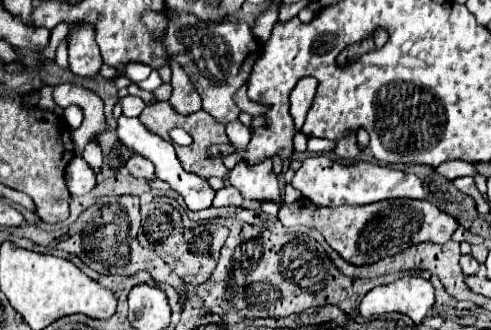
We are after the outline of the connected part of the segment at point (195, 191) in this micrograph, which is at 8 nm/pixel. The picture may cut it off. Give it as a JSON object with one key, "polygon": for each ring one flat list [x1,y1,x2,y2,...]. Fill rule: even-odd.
{"polygon":[[119,117,119,119,117,119,117,135,119,135,119,141,121,141,125,147,129,147,129,149,135,151,137,155,149,159,149,161,155,165,157,177,163,179,163,181,167,181,167,183,171,185,171,189,175,189,177,193,181,193,183,199,185,199,185,203,187,203,187,207,189,207,191,211,199,211,199,209,205,209,205,207,211,205,211,201,213,201,213,197,215,197,215,191,209,187,207,179,201,179,201,177,197,177,195,173,185,171,185,169,181,167,177,155,175,155,173,145,171,145,169,141,165,141,163,137,159,137,159,135,155,135,155,133,149,133,149,129,145,129,145,125,143,125,137,117,133,117,133,119,129,119,129,117]]}

